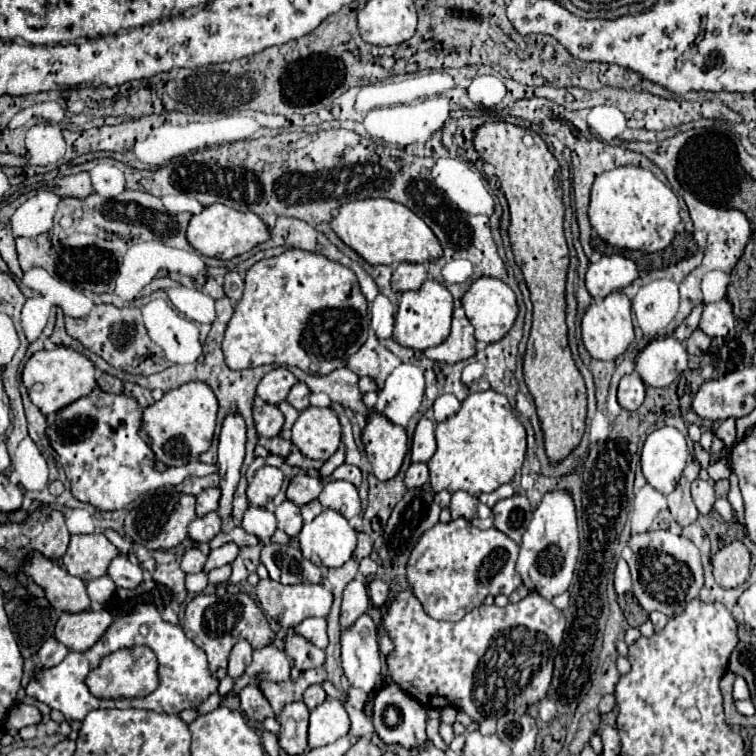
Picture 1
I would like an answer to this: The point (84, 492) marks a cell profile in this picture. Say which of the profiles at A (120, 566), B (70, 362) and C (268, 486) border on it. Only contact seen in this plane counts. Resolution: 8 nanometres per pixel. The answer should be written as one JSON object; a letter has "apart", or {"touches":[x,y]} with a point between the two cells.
{"A":"apart","B":{"touches":[75,400]},"C":"apart"}

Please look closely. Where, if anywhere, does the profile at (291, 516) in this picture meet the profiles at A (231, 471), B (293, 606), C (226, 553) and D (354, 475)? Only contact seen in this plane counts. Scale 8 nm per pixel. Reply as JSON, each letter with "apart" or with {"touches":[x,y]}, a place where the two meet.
{"A":"apart","B":"apart","C":"apart","D":"apart"}

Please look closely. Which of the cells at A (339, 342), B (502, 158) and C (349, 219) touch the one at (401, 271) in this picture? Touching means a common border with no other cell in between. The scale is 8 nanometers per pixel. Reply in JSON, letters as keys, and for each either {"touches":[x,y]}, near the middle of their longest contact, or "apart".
{"A":"apart","B":"apart","C":{"touches":[410,261]}}

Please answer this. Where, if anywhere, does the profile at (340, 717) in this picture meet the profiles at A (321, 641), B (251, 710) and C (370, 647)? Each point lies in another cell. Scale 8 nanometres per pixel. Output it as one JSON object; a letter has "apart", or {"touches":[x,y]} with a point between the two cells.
{"A":"apart","B":"apart","C":"apart"}

